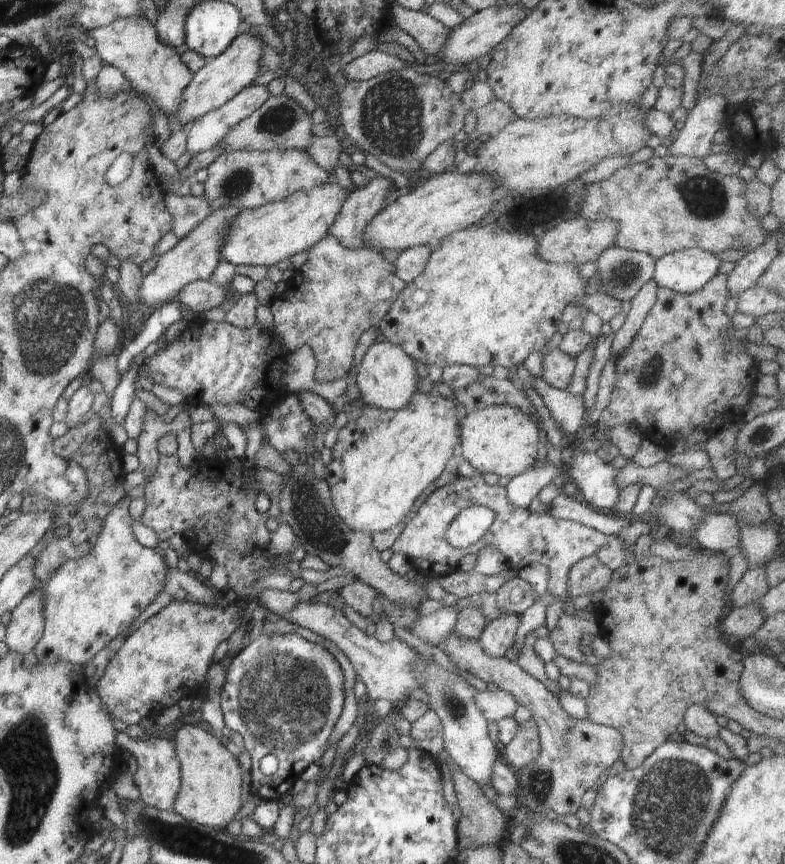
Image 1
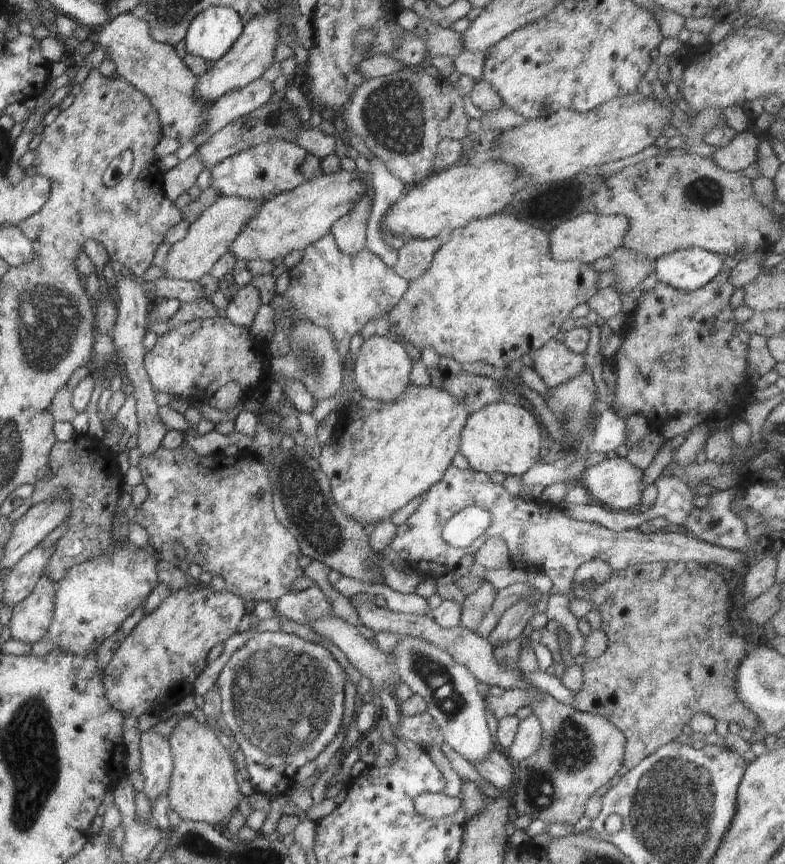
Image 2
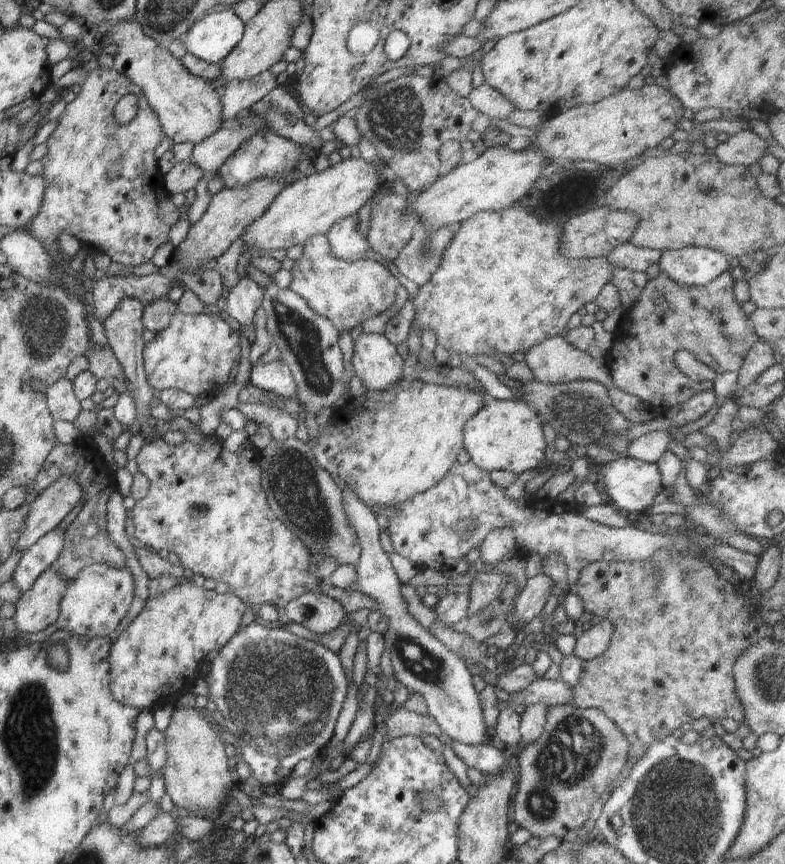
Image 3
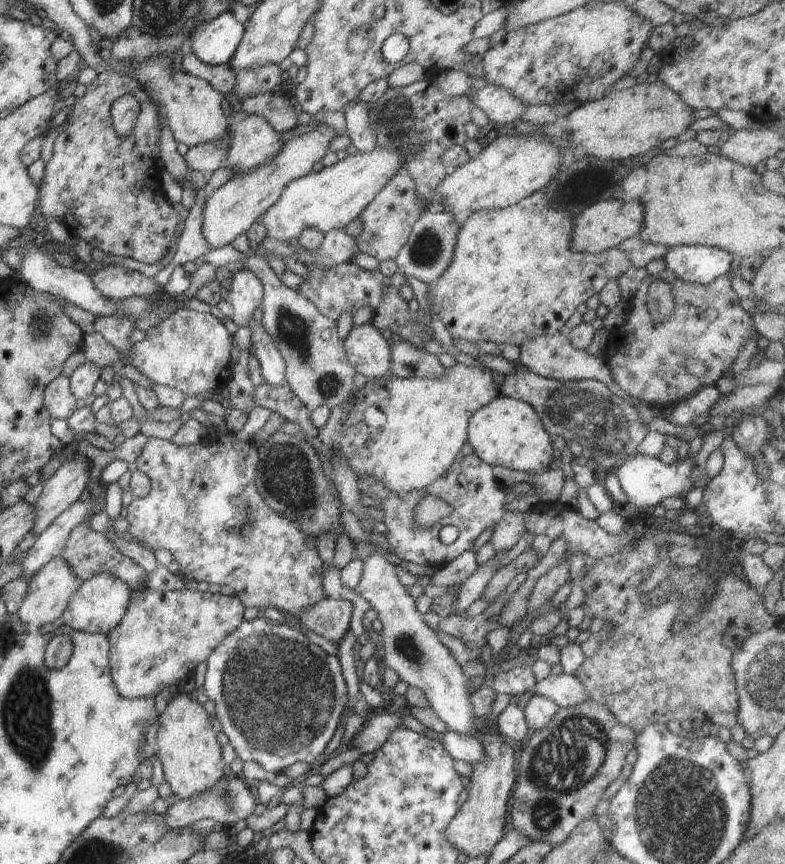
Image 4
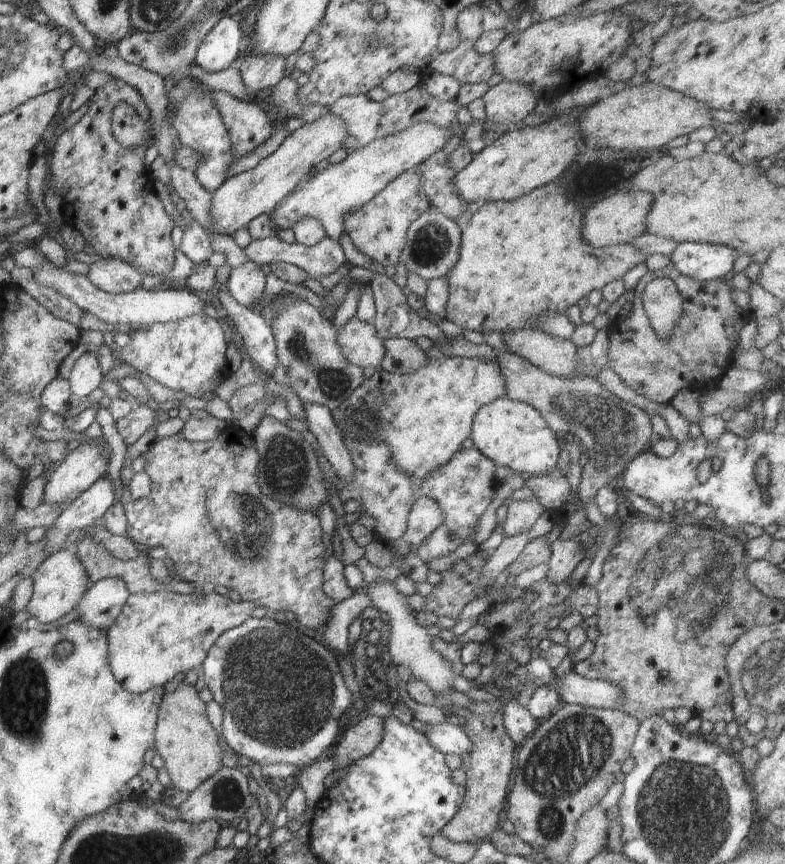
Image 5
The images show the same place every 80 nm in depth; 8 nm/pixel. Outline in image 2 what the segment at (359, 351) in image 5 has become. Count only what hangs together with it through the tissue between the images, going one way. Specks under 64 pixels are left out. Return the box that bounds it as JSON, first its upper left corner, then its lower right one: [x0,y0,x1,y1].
[353,335,412,402]

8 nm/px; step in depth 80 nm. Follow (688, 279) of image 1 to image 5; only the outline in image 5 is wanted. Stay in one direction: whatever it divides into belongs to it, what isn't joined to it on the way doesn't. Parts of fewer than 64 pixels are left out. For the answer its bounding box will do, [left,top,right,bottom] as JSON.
[671,243,741,281]

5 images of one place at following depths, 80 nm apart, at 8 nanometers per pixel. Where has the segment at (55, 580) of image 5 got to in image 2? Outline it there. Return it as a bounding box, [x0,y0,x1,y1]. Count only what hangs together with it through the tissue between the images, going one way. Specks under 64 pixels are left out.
[9,574,55,642]

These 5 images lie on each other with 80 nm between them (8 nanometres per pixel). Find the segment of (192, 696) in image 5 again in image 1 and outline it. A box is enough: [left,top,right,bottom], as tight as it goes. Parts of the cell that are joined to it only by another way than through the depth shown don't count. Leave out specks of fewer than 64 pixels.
[170,723,243,830]

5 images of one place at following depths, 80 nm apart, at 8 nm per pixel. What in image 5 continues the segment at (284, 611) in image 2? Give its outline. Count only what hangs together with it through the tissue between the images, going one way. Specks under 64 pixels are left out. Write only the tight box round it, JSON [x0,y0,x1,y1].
[321,590,372,657]

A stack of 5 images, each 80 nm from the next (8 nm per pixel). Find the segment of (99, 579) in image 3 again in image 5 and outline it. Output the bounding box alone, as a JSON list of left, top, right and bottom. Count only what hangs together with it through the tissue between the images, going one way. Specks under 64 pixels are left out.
[76,577,130,630]

